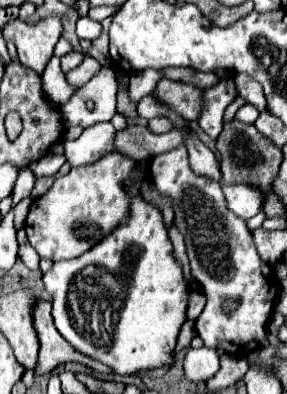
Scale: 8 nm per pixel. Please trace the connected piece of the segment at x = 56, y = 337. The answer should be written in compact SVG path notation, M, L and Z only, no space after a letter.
M37 300L33 316L35 316L37 334L39 334L39 340L41 340L39 360L37 360L37 368L35 368L37 376L47 374L53 368L57 368L59 364L67 364L67 362L79 362L79 364L85 364L85 366L89 366L89 368L95 370L95 360L83 356L71 344L67 344L65 338L53 326L51 302Z

